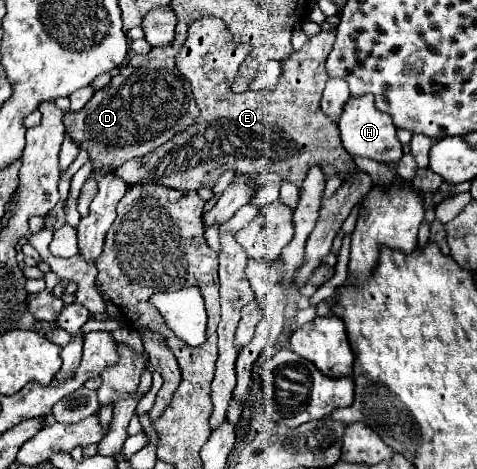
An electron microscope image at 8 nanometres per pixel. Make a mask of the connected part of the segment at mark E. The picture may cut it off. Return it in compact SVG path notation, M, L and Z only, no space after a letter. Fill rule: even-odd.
M205 16L189 26L187 42L177 54L175 64L177 70L189 78L201 116L165 146L125 162L113 174L123 178L127 186L159 184L175 190L213 188L219 176L229 170L237 174L275 172L277 176L287 176L287 180L299 188L311 166L319 166L325 178L337 174L343 182L357 176L353 158L341 146L337 124L319 108L321 92L327 82L325 60L333 48L335 32L321 30L307 40L299 52L283 60L283 74L273 90L247 90L245 94L233 94L231 82L235 74L231 74L231 70L223 72L223 66L231 66L231 60L227 60L231 58L231 42L233 34L225 28L225 22L215 16Z

